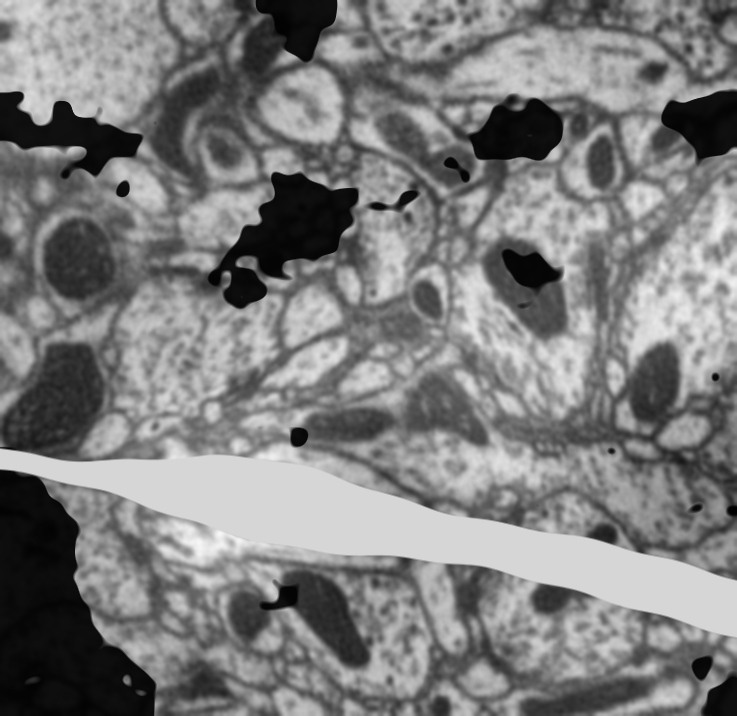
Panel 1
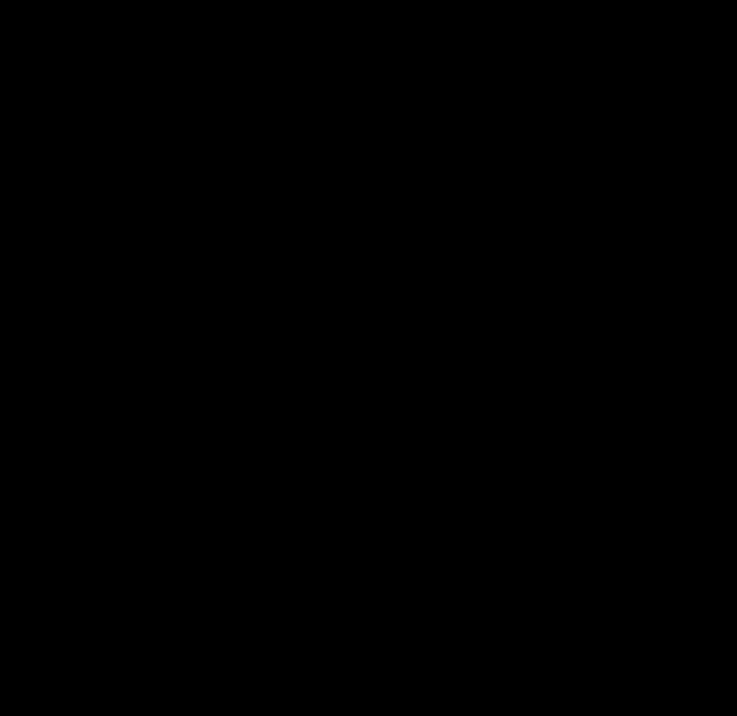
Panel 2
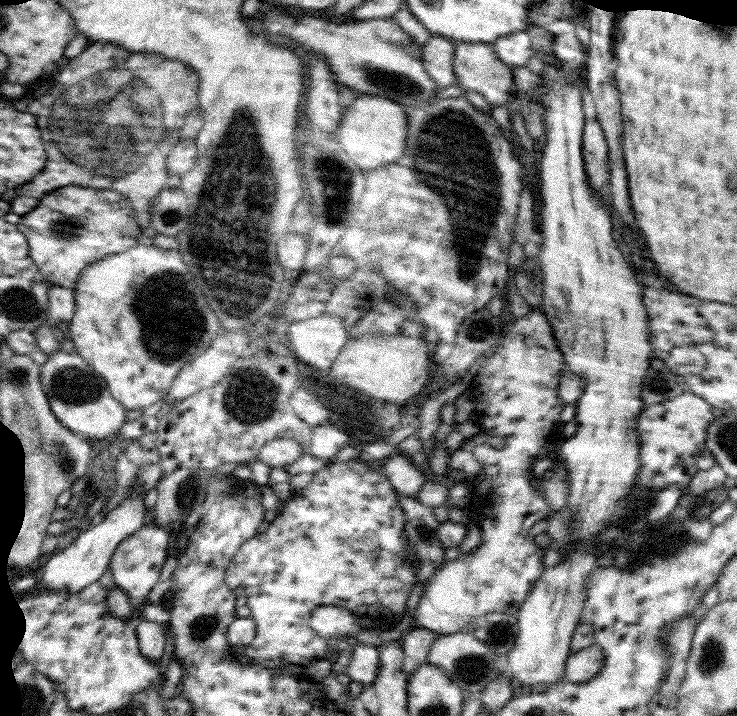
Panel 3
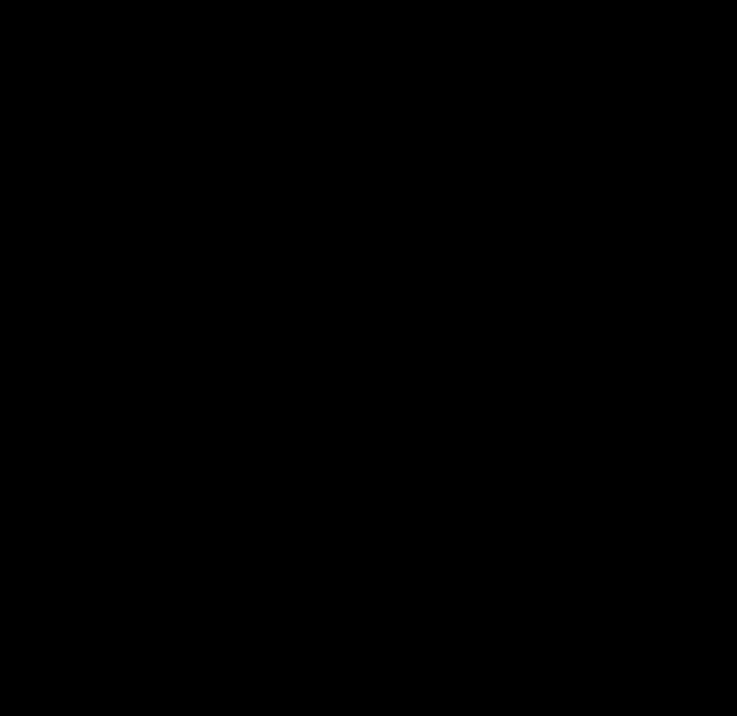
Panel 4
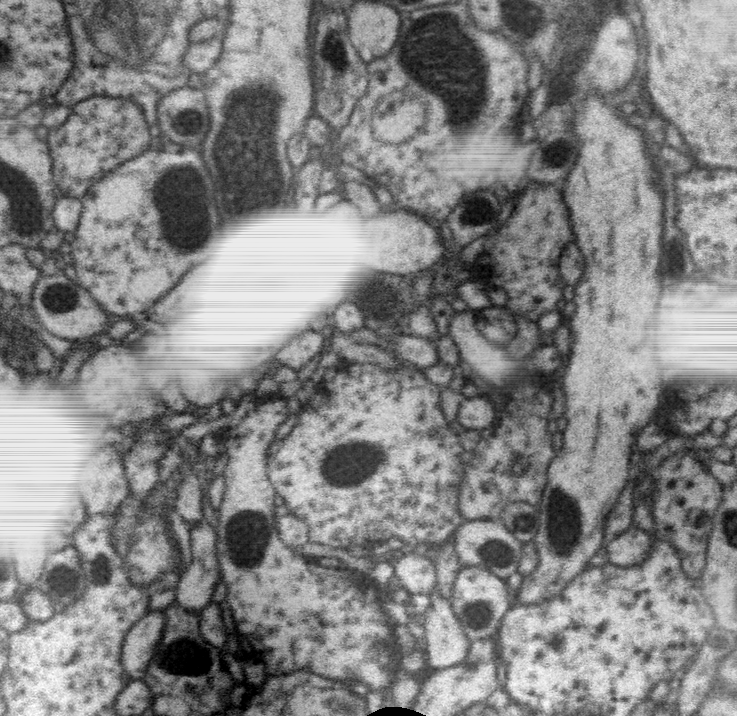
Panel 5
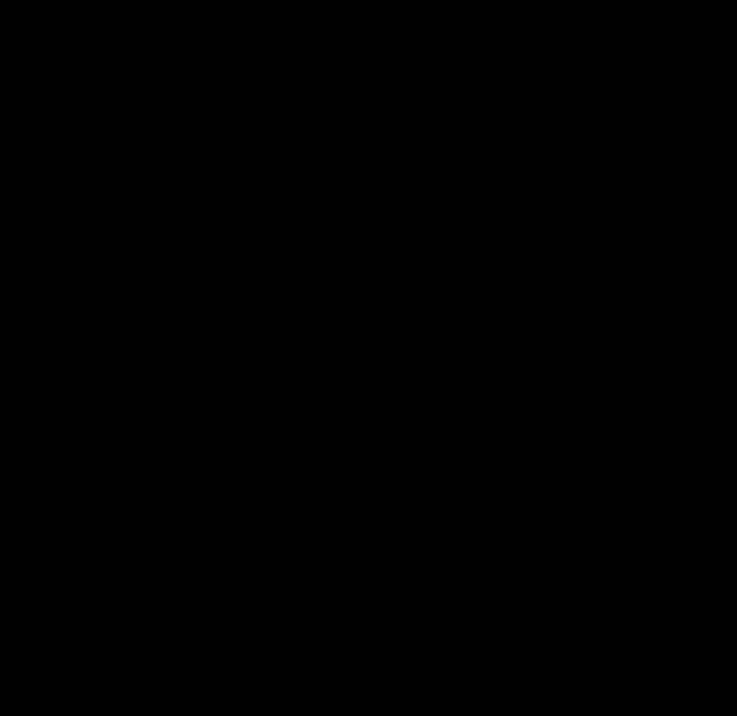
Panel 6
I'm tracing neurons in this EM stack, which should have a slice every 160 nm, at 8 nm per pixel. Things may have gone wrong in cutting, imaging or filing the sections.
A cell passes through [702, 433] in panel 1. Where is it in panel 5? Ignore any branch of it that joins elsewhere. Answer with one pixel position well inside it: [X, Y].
[193, 589]

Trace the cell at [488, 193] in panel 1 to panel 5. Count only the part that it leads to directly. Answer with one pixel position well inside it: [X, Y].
[474, 413]

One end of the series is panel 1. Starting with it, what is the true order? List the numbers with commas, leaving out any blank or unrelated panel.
1, 5, 3

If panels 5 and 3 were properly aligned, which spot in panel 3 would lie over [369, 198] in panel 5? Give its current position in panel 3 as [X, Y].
[371, 306]

